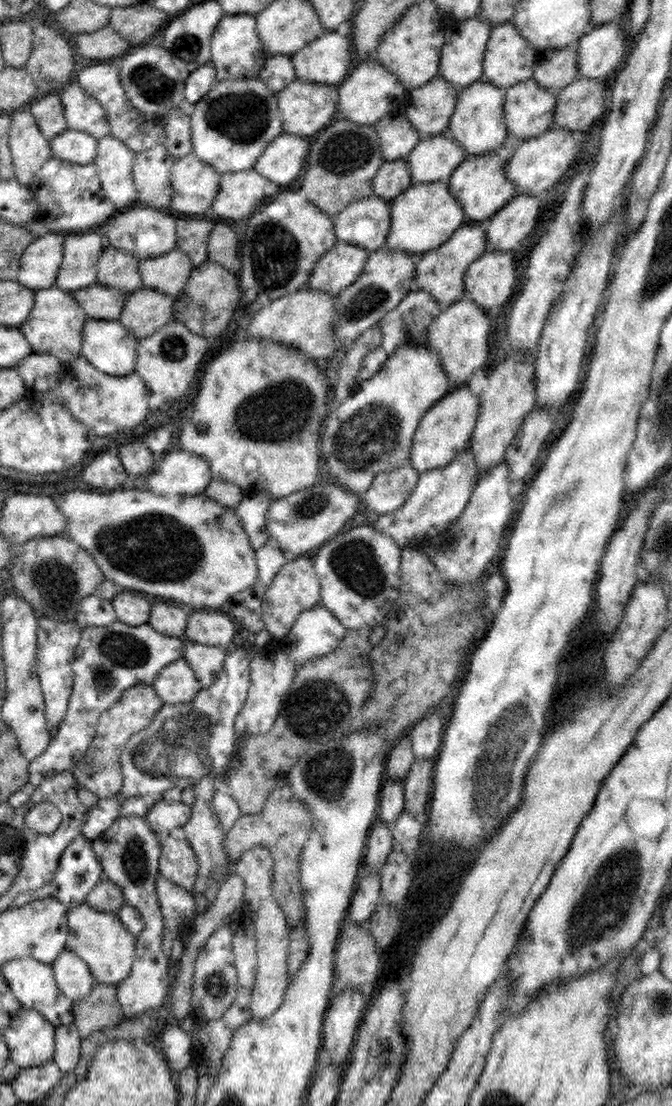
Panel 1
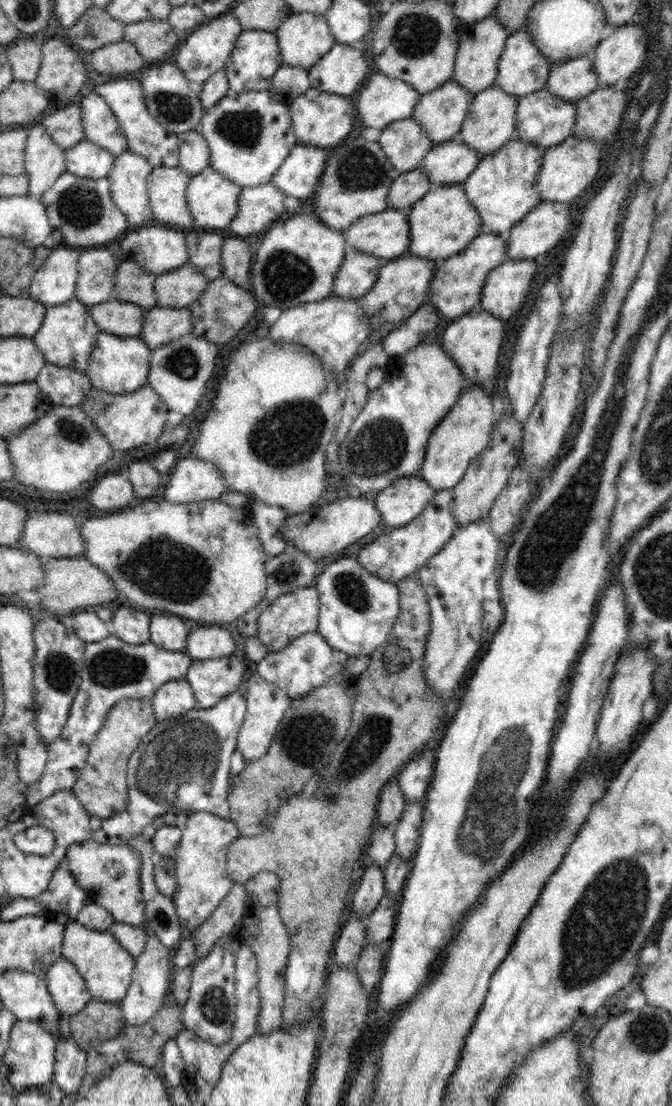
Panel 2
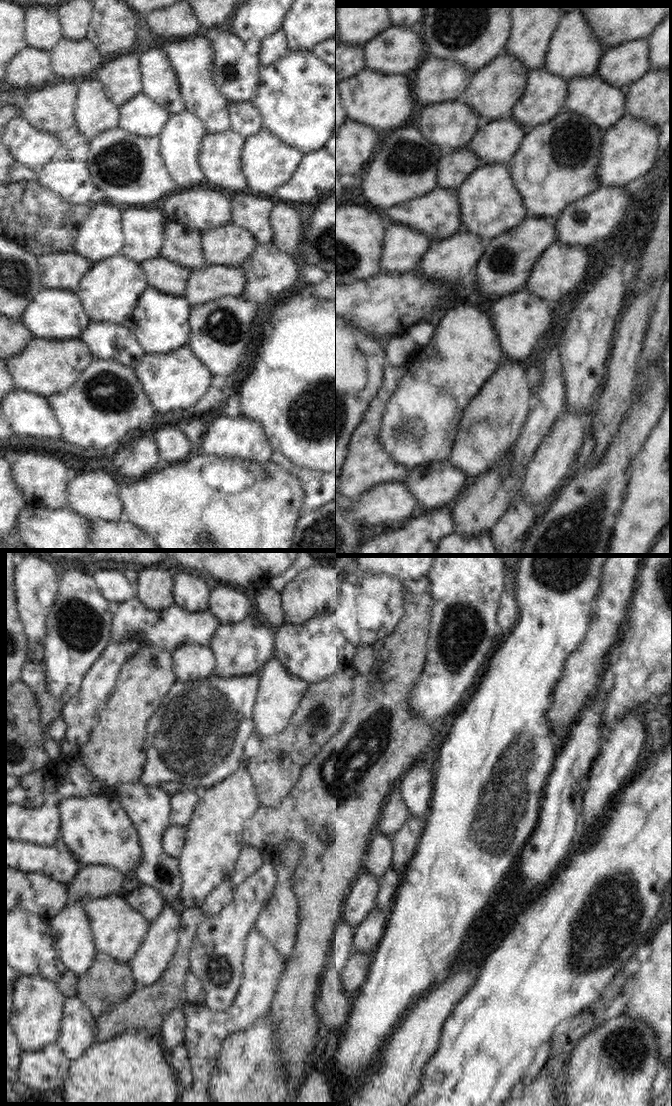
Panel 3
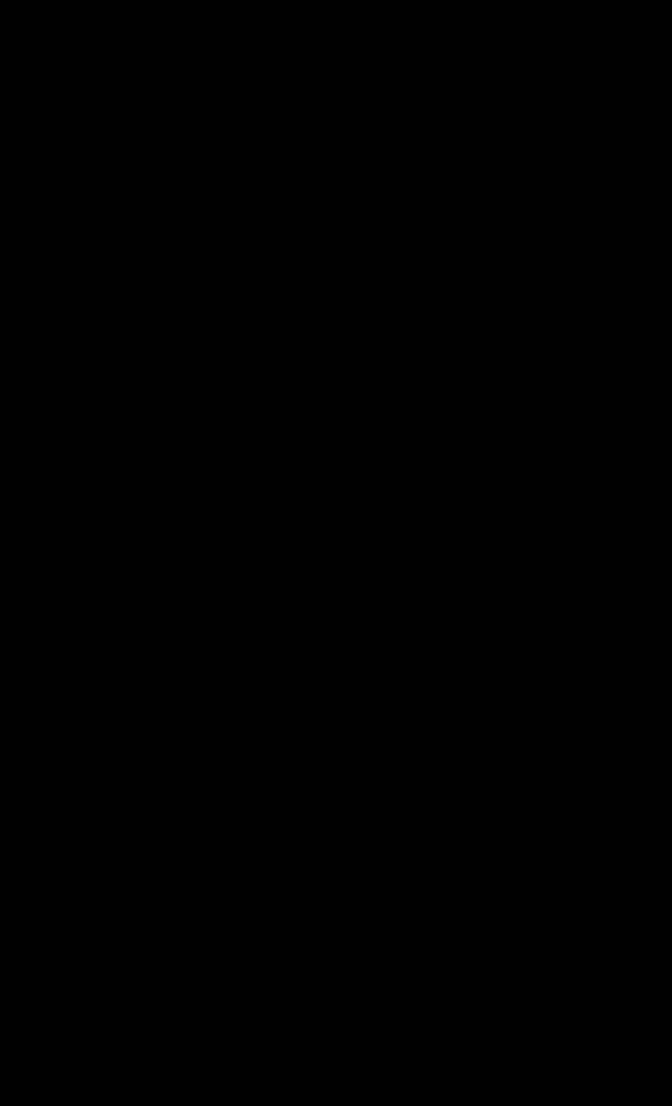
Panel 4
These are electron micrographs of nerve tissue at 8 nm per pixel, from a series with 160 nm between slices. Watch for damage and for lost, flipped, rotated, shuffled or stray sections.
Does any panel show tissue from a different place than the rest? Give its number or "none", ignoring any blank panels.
none

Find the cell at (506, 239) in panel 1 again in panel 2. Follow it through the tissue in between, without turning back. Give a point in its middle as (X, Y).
(534, 236)

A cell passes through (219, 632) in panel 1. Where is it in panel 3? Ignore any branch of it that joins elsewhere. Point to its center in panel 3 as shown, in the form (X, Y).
(227, 606)

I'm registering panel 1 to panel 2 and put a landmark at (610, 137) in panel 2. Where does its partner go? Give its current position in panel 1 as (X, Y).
(603, 115)

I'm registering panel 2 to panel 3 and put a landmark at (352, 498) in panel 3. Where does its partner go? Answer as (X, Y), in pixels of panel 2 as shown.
(329, 513)

